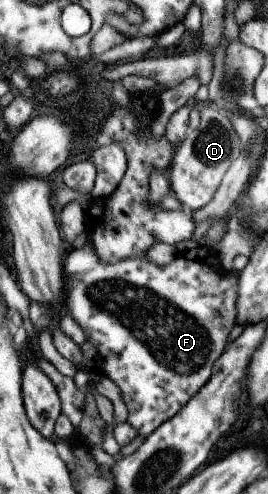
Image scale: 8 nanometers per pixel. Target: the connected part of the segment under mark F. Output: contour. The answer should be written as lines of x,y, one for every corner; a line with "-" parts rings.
87,238
85,247
82,249
73,248
67,255
64,262
64,274
66,276
66,304
65,309
85,331
86,337
100,352
100,371
107,378
115,382
121,390
121,397
128,408
128,421
147,438
152,435
163,423
172,419
188,402
200,394
204,386
212,379
216,362
224,354
229,342
229,334
233,332
235,324
238,324
238,298
240,297
240,272
227,270
221,265
219,254
211,246
199,244
195,249
188,253
179,253
175,258
164,267
155,266
143,257
129,256
127,260
117,264
105,263
97,254
92,241

